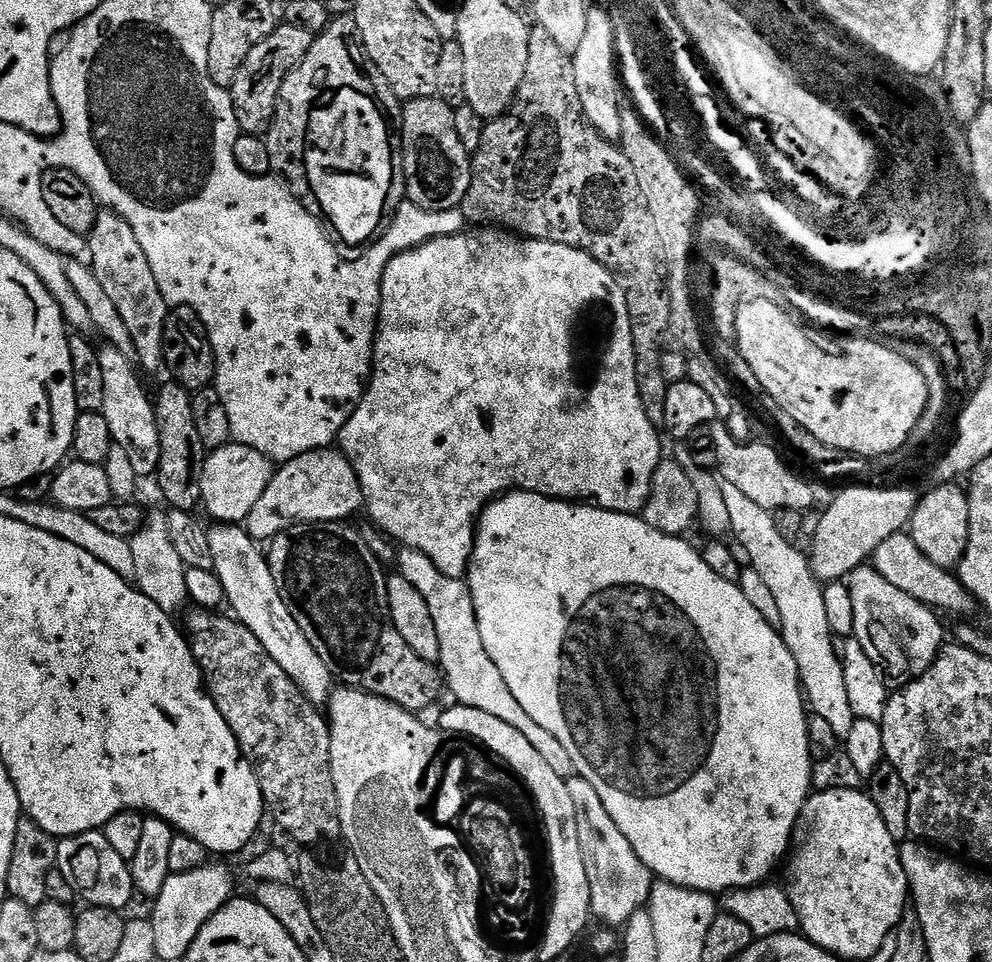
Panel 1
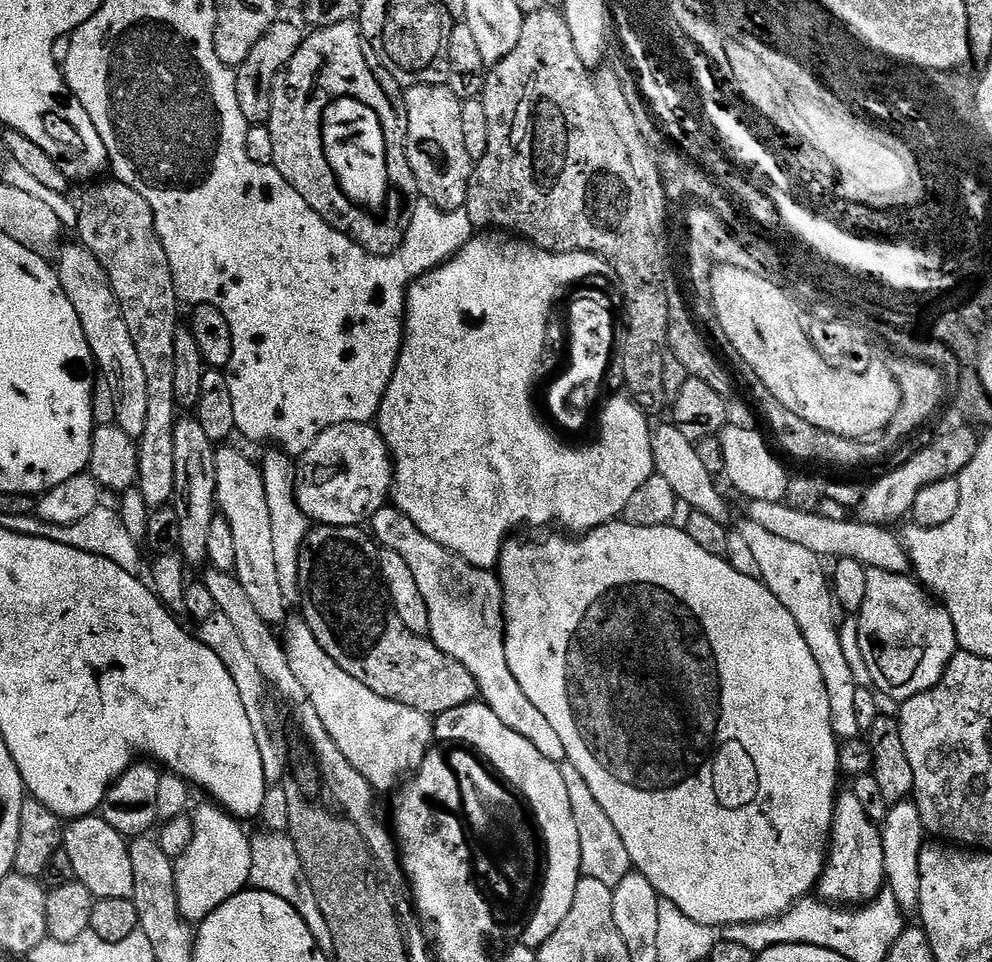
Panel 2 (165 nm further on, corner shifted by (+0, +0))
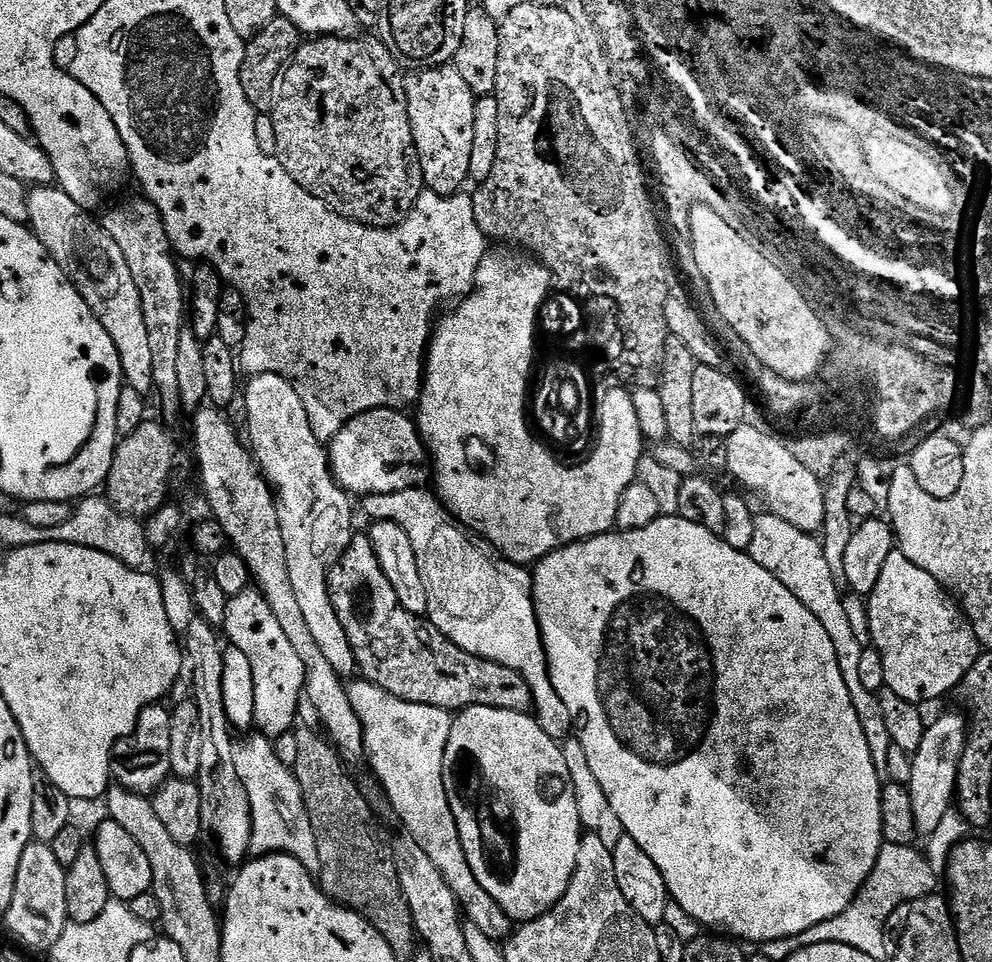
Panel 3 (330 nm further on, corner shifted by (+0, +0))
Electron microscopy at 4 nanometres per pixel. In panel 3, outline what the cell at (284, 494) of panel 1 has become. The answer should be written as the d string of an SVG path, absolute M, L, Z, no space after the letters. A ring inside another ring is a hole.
M393 406L363 412L332 437L327 449L332 473L349 494L367 498L373 494L407 492L415 485L412 483L424 464L426 445L417 421L400 411L404 410Z

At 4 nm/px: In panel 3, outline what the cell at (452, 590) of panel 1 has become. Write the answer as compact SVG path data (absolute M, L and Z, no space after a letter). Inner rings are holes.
M389 492L373 494L367 497L368 512L373 521L393 520L401 524L414 546L414 554L418 558L420 572L428 585L428 610L430 623L438 629L450 642L454 642L471 656L479 656L482 660L492 660L513 671L523 674L529 685L534 686L534 715L542 730L552 740L563 741L569 735L568 712L570 708L561 696L554 691L550 683L550 670L546 665L544 646L540 634L539 621L535 609L535 593L533 575L523 569L523 565L501 556L499 551L479 535L471 537L453 514L435 495L428 492Z

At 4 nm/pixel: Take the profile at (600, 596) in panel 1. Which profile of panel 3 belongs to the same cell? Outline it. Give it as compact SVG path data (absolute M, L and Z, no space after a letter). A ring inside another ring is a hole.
M662 514L645 528L635 528L629 532L613 530L604 532L600 536L591 536L590 539L580 540L577 544L567 544L566 547L550 553L549 556L544 557L535 565L535 609L546 664L550 669L550 680L554 685L554 691L561 698L567 697L571 707L575 711L577 708L584 715L584 733L579 733L578 739L584 746L590 770L594 774L594 778L598 778L604 793L608 795L610 806L614 810L614 814L618 814L626 835L634 838L634 842L638 842L638 846L650 856L654 866L658 866L658 870L668 887L669 897L674 901L675 907L683 910L687 916L691 916L697 925L704 927L705 924L708 927L705 929L719 930L740 942L745 942L744 940L767 942L778 938L790 938L810 930L810 926L818 926L846 911L862 890L866 878L874 870L880 857L880 850L886 843L884 839L885 793L882 791L882 784L880 786L880 772L876 769L875 762L872 761L872 748L868 745L868 736L864 733L864 724L860 721L859 710L856 709L857 701L850 694L850 690L846 690L846 680L842 678L842 670L838 666L838 656L834 650L834 644L830 642L830 634L826 634L826 628L776 575L763 568L752 555L748 552L739 552L737 548L730 546L727 540L710 531L705 524L699 523L687 515L684 516Z

